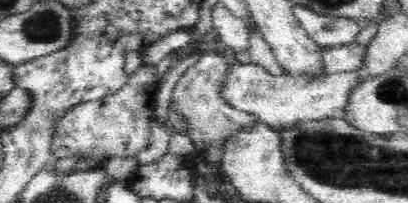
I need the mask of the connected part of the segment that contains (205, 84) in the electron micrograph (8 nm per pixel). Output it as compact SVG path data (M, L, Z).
M213 48L201 54L198 61L186 69L179 78L172 91L171 107L169 107L171 112L183 117L198 154L214 167L220 164L222 154L220 149L227 138L234 136L239 130L246 130L259 123L253 114L239 112L221 98L220 89L224 77L228 67L233 63L228 54L217 53Z

